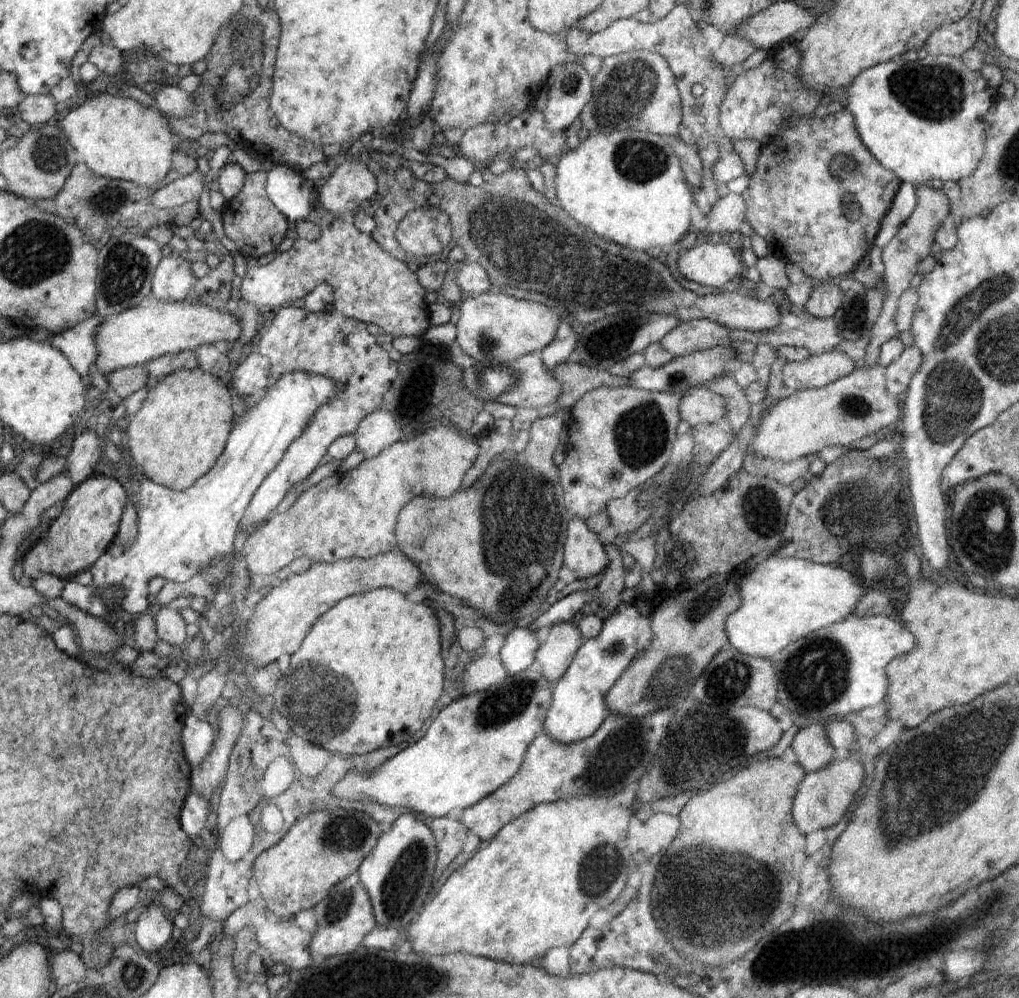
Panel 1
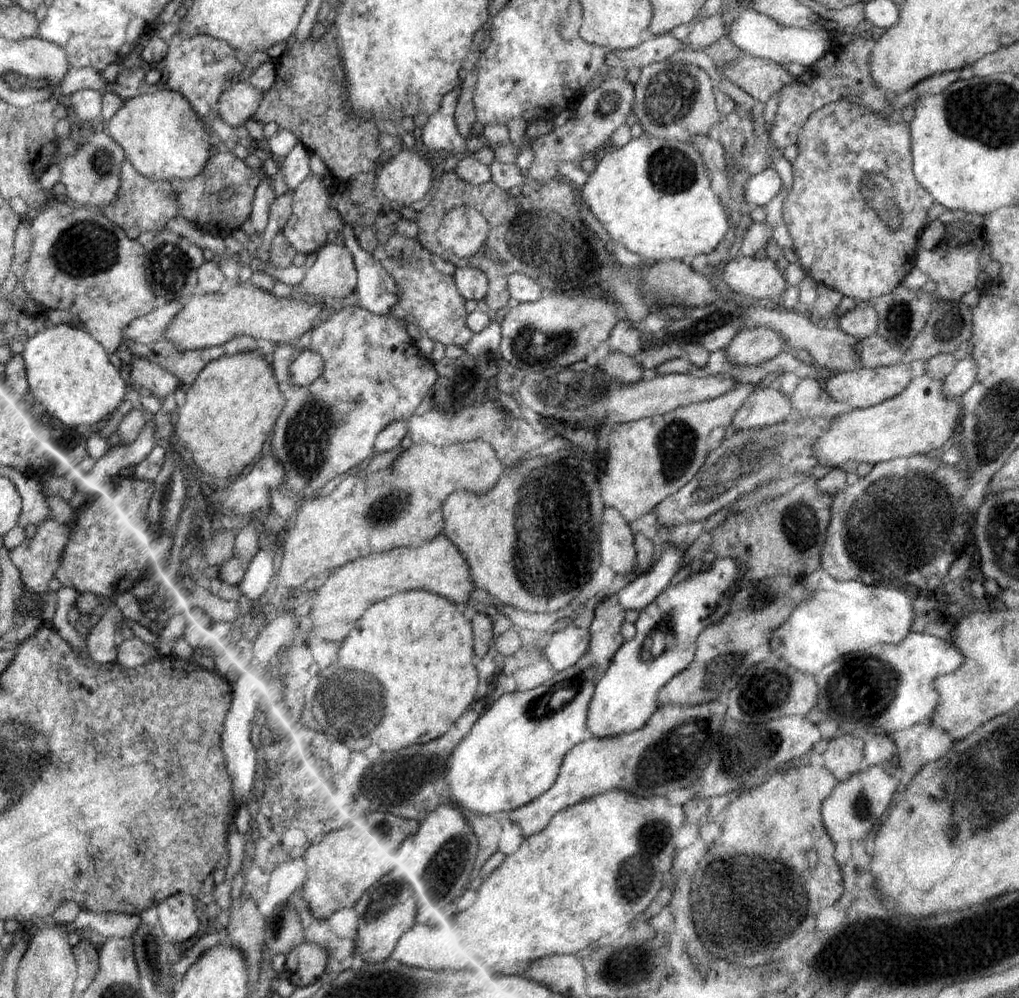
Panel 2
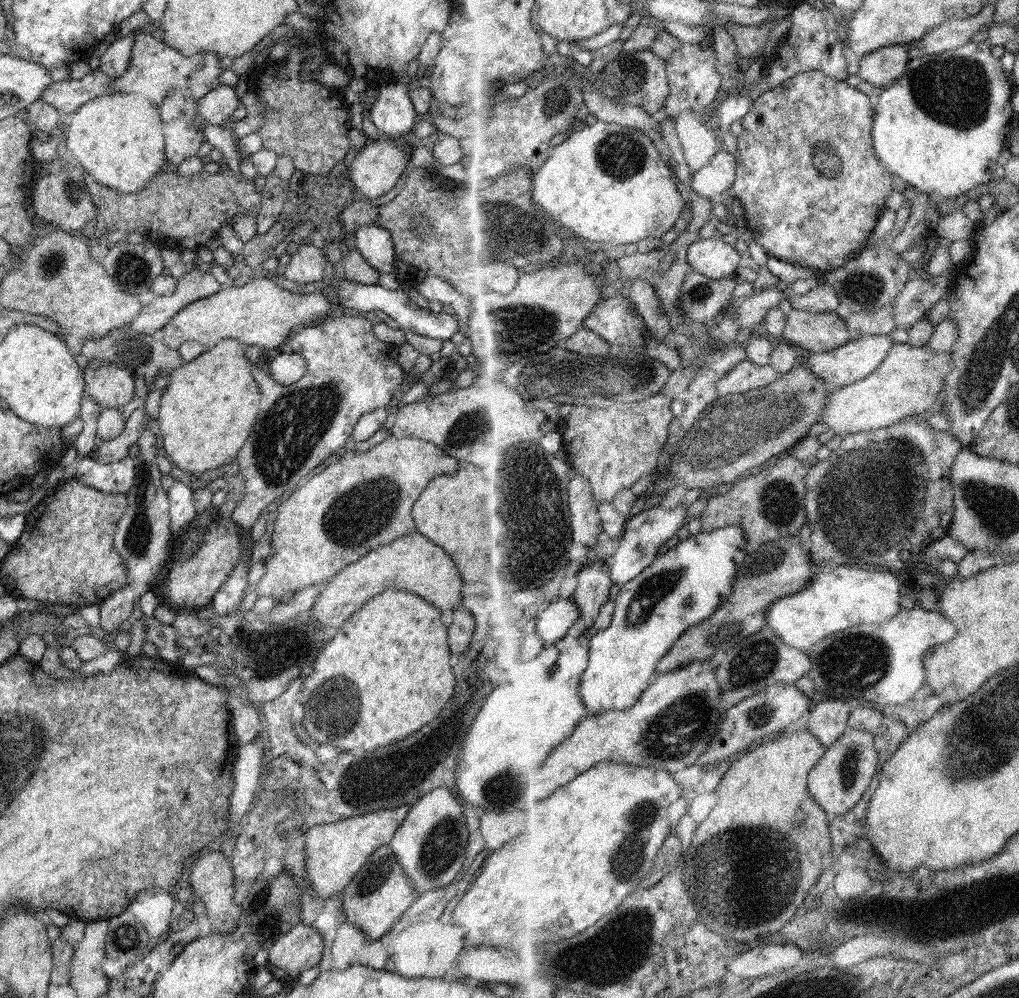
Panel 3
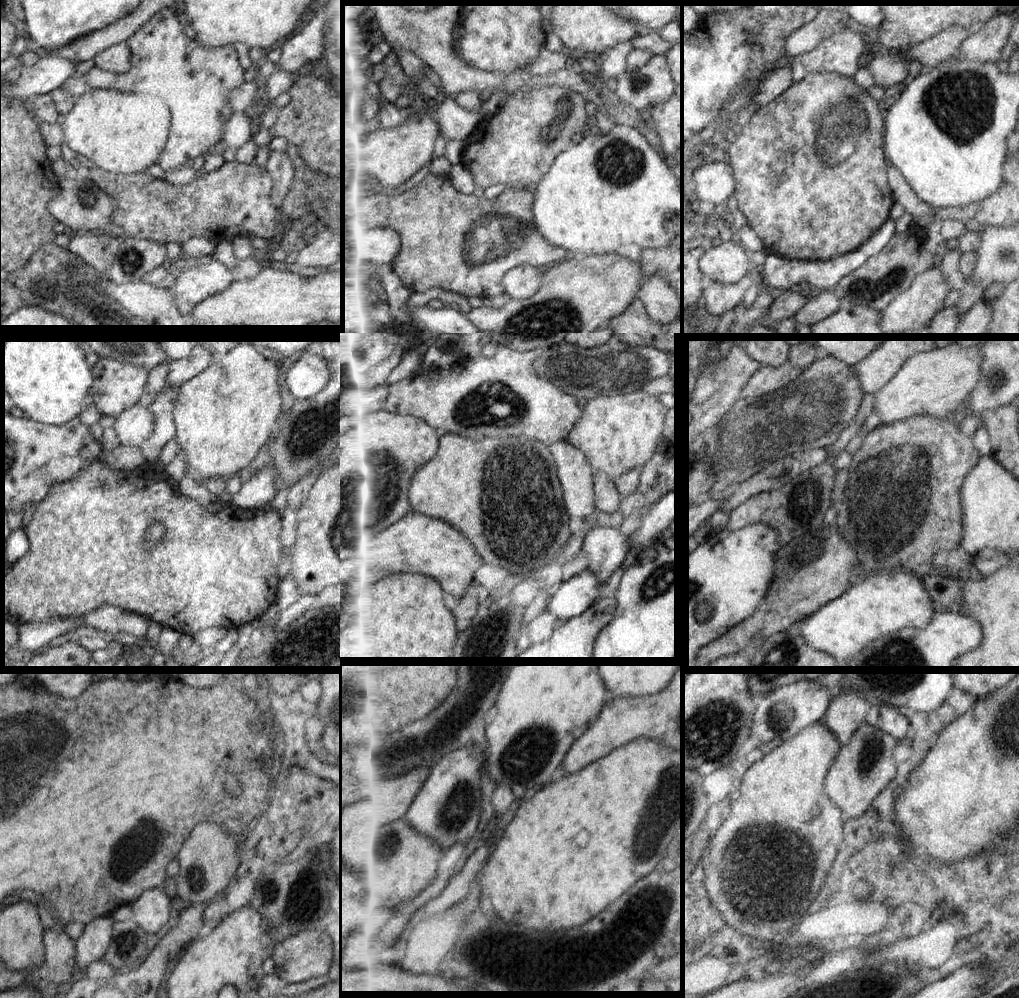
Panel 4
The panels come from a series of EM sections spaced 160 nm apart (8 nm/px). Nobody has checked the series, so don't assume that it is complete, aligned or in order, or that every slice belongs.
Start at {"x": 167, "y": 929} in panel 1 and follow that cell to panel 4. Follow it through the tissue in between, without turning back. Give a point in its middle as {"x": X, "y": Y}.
{"x": 151, "y": 911}

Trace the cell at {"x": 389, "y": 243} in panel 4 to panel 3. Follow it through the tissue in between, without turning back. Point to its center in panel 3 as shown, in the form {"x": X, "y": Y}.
{"x": 376, "y": 245}

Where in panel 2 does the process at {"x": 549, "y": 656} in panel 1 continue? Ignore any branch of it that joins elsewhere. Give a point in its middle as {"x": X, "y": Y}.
{"x": 605, "y": 640}

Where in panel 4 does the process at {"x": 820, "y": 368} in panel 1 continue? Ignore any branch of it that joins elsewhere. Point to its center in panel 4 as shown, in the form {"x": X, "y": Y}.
{"x": 886, "y": 361}

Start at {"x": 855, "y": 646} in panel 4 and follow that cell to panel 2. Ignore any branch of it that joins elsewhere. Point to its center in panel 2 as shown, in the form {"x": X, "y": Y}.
{"x": 840, "y": 618}

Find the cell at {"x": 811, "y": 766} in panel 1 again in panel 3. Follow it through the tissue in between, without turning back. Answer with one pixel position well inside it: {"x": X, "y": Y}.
{"x": 828, "y": 722}

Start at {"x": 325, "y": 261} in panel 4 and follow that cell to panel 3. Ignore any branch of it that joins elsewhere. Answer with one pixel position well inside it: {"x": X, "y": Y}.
{"x": 307, "y": 266}

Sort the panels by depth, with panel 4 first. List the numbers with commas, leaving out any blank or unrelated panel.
4, 3, 2, 1

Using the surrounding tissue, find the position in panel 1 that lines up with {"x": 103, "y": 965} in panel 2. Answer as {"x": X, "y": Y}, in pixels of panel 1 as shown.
{"x": 78, "y": 964}

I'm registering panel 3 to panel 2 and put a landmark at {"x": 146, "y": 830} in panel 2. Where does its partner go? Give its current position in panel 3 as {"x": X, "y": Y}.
{"x": 117, "y": 833}

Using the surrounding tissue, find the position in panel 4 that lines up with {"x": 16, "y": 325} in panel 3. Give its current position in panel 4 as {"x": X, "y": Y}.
{"x": 16, "y": 317}

